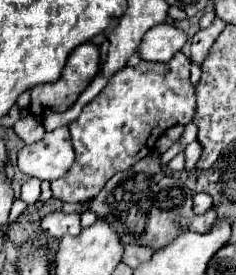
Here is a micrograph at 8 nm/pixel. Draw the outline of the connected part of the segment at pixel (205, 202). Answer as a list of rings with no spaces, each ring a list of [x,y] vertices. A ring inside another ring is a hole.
[[[200,192],[200,194],[194,196],[194,212],[196,212],[196,214],[204,214],[204,212],[208,212],[210,206],[212,206],[212,198],[210,198],[208,194]]]

